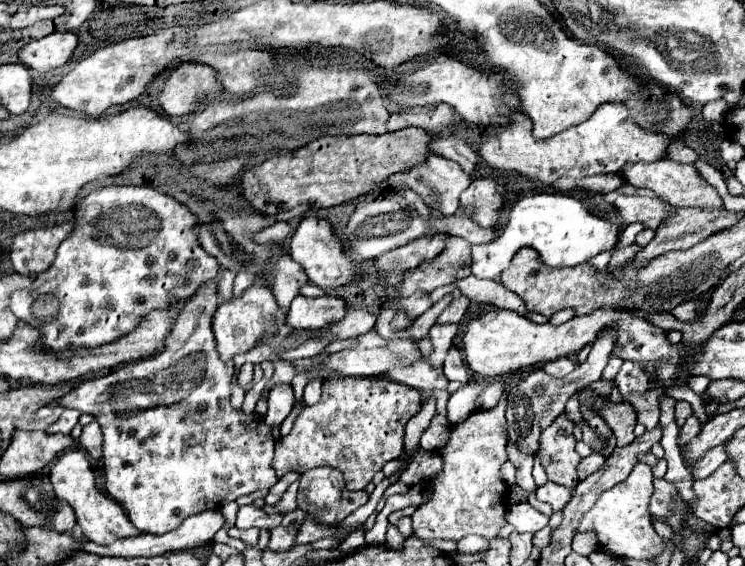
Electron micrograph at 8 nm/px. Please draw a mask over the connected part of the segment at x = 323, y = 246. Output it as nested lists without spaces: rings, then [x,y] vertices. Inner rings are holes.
[[[305,217],[289,239],[289,255],[305,269],[307,277],[319,287],[339,287],[345,283],[353,283],[357,277],[357,267],[349,257],[343,257],[343,247],[333,237],[331,225],[323,219]]]

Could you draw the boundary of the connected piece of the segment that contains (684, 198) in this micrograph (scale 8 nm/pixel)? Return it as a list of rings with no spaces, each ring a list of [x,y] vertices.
[[[661,159],[655,163],[625,163],[619,171],[623,175],[623,179],[627,183],[631,183],[633,187],[647,187],[651,191],[657,193],[657,197],[661,197],[663,201],[675,205],[675,207],[723,207],[721,197],[717,195],[717,191],[699,177],[699,173],[695,171],[693,165],[683,165],[671,159]]]

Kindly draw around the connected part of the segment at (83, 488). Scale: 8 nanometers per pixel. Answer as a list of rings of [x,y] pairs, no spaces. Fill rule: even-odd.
[[[67,449],[63,451],[51,465],[49,471],[49,479],[51,485],[55,489],[57,499],[67,501],[77,517],[77,525],[81,527],[83,535],[87,539],[91,539],[93,543],[99,545],[109,545],[121,537],[131,537],[131,535],[139,535],[139,531],[135,527],[131,527],[131,521],[127,519],[123,507],[119,503],[115,503],[111,497],[101,495],[95,487],[95,475],[91,469],[91,463],[87,461],[87,455],[79,449]]]

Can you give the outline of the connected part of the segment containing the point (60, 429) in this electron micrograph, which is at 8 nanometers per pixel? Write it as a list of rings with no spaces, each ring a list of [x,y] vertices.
[[[65,409],[63,411],[63,415],[53,423],[53,425],[49,425],[49,429],[47,429],[47,433],[71,433],[71,429],[77,425],[77,421],[79,421],[79,411],[73,411],[73,409]]]

